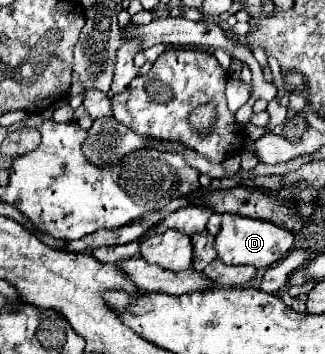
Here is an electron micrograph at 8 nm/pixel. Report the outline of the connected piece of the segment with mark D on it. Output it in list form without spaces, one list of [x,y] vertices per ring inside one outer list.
[[[224,213],[222,229],[214,239],[214,249],[218,253],[218,259],[226,265],[252,265],[256,269],[264,269],[284,259],[292,249],[292,243],[294,243],[292,233],[286,233],[284,229],[270,225],[268,221],[254,221],[248,217],[238,217],[234,213]]]

